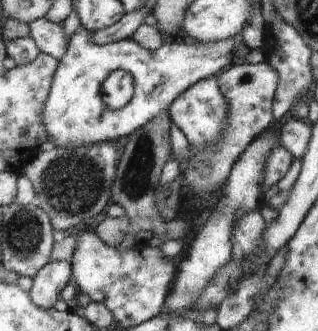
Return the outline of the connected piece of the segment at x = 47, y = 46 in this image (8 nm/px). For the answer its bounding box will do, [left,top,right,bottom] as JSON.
[28,17,69,60]

